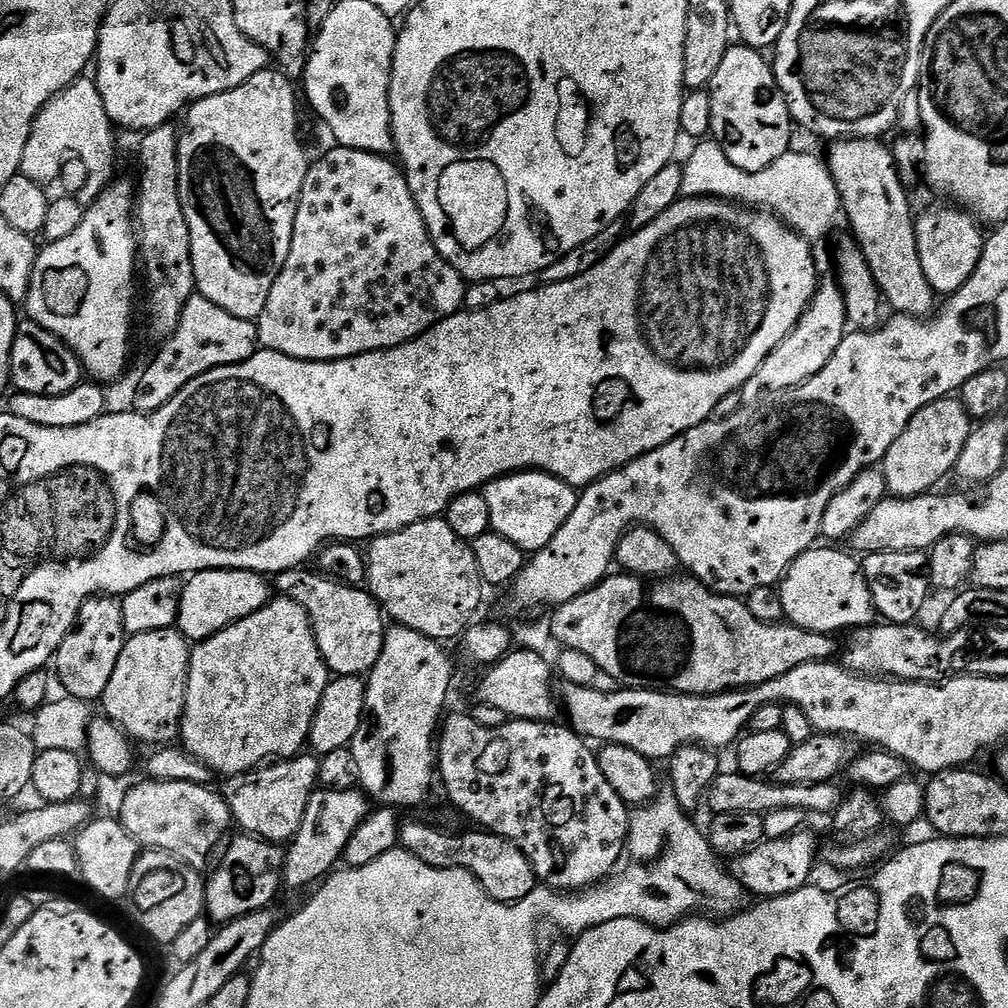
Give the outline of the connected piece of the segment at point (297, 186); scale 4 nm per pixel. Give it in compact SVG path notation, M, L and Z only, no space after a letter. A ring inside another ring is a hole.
M272 71L254 74L250 82L242 82L234 90L197 100L187 109L188 121L182 124L178 146L178 190L190 226L195 291L210 298L214 306L234 314L234 318L253 322L259 321L266 298L270 298L270 286L286 266L302 182L306 182L310 167L296 121L293 81L283 71Z

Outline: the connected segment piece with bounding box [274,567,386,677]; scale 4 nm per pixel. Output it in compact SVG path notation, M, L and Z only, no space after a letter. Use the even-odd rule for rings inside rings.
M303 567L291 568L289 572L278 572L274 576L274 588L283 599L298 602L302 610L306 610L308 621L312 623L312 633L318 642L318 650L326 662L329 673L336 676L359 676L372 671L378 662L378 654L382 654L386 616L379 604L372 598L371 592L363 587L352 588L349 584L339 584L337 580L329 580L319 571L304 572Z

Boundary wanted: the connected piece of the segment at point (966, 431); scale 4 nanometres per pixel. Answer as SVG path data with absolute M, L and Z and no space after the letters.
M945 398L922 406L884 455L882 471L889 493L896 498L931 493L939 480L953 475L973 427L974 421L959 399Z

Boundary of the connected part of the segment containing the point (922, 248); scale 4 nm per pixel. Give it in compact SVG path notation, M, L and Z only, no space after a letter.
M959 206L948 207L952 208L928 208L915 217L920 265L936 294L957 292L968 281L978 266L986 239L985 233L980 233L977 217Z

